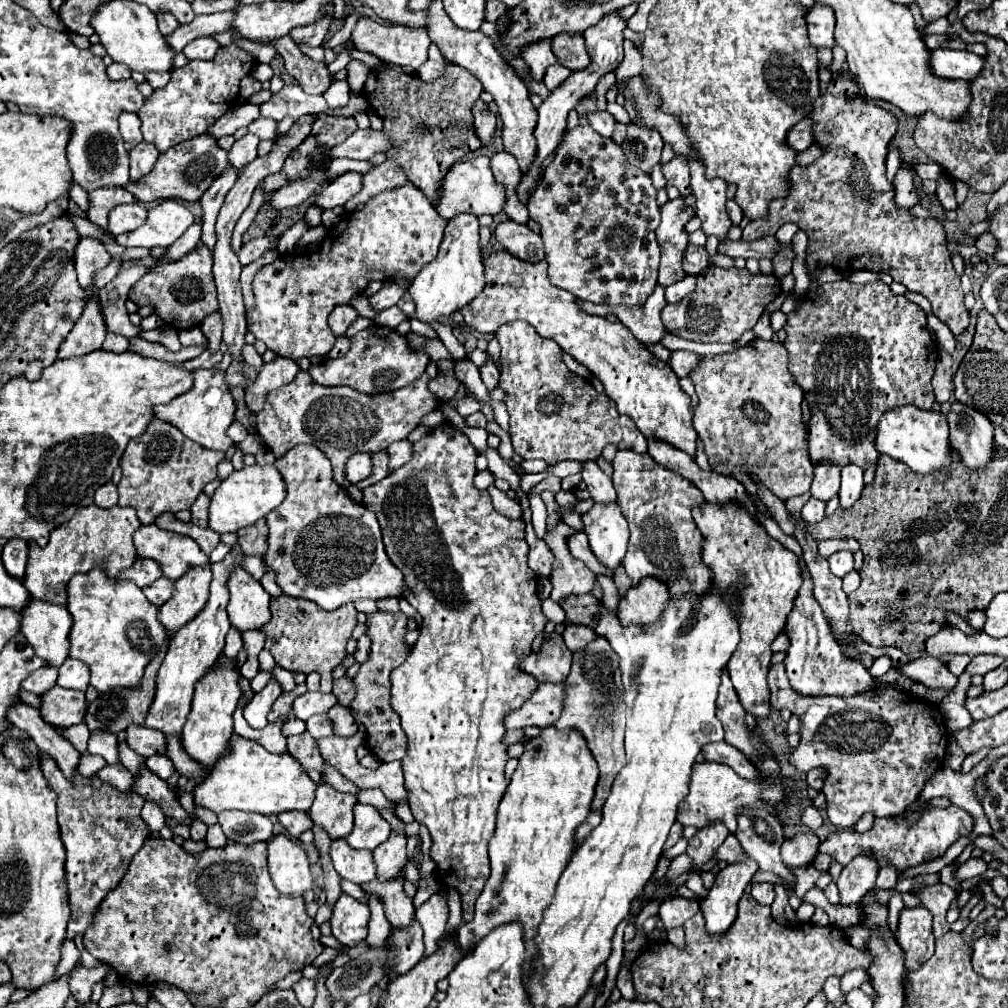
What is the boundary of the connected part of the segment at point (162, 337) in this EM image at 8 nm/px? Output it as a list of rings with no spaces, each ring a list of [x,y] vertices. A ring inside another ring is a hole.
[[[167,328],[164,330],[142,330],[138,336],[150,342],[160,343],[169,350],[177,352],[180,350],[181,344],[179,343],[178,335],[176,333],[176,329]]]

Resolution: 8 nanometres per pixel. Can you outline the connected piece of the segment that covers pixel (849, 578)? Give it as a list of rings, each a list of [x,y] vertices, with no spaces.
[[[852,571],[852,573],[848,573],[844,579],[844,585],[842,585],[842,589],[844,589],[844,593],[846,595],[850,595],[852,591],[856,591],[858,589],[858,585],[860,585],[860,577],[858,577],[858,571]]]

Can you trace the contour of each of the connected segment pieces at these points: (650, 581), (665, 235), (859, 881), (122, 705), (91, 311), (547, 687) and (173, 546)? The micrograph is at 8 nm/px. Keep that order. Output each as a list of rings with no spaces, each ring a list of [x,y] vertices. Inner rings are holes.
[[[644,577],[640,585],[630,587],[628,593],[620,599],[618,617],[622,625],[630,623],[652,623],[662,615],[664,603],[668,601],[668,587],[656,577]]]
[[[684,197],[668,201],[662,207],[662,223],[656,229],[656,241],[662,251],[658,285],[662,287],[668,287],[680,281],[680,277],[684,277],[682,257],[688,245],[688,235],[684,231],[684,225],[692,217],[694,217],[694,209],[684,205]]]
[[[860,855],[848,863],[836,881],[840,891],[840,905],[858,903],[876,885],[876,875],[878,863],[868,855]]]
[[[164,643],[164,649],[160,649],[160,653],[148,663],[148,669],[144,669],[144,681],[140,683],[140,689],[112,689],[112,693],[100,693],[96,697],[96,701],[92,701],[88,705],[88,713],[86,713],[84,721],[88,721],[90,731],[120,733],[132,723],[136,723],[136,725],[144,723],[144,717],[146,717],[148,707],[150,707],[150,703],[154,699],[154,693],[156,693],[156,675],[158,675],[158,669],[162,665],[166,647],[168,647],[168,643]]]
[[[90,295],[88,303],[84,305],[84,311],[80,319],[74,323],[68,337],[62,341],[58,357],[76,357],[76,355],[88,355],[102,347],[106,337],[106,325],[102,317],[102,307],[98,303],[98,295]]]
[[[540,683],[536,693],[524,701],[524,705],[508,717],[504,717],[506,729],[524,729],[528,725],[536,727],[550,727],[556,723],[556,719],[562,713],[562,699],[564,699],[564,683],[552,685],[552,683]]]
[[[142,525],[134,533],[136,555],[154,559],[164,577],[178,579],[194,565],[206,565],[208,557],[200,551],[194,539],[158,529],[158,525]]]

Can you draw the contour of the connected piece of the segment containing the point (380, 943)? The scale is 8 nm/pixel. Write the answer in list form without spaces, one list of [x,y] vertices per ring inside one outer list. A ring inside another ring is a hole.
[[[368,895],[368,899],[370,899],[368,907],[372,911],[372,917],[370,917],[370,925],[368,925],[366,943],[372,945],[372,947],[386,947],[390,931],[392,931],[392,925],[388,923],[388,919],[384,915],[382,901],[378,897],[372,897],[372,895]]]

